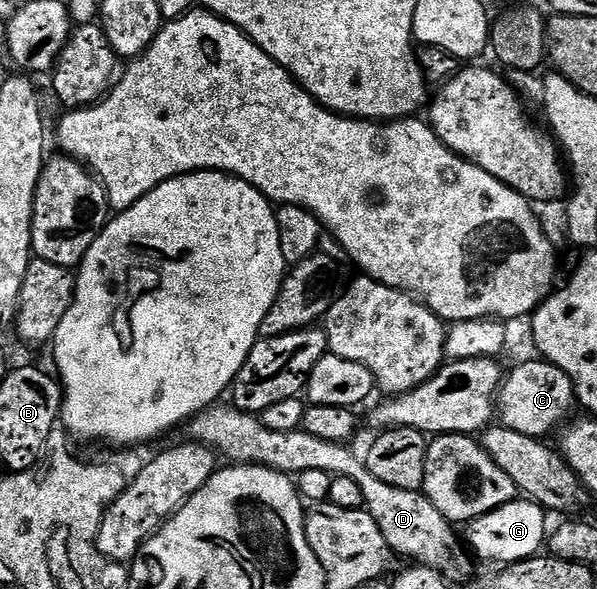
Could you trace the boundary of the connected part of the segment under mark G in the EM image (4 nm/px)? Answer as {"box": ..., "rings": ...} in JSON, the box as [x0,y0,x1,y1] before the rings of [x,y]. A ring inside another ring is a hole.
{"box":[465,499,549,566],"rings":[[[516,499],[505,503],[501,507],[497,507],[497,511],[489,511],[485,515],[481,515],[477,519],[466,522],[465,529],[467,529],[467,537],[465,533],[465,545],[468,550],[476,558],[480,557],[483,561],[501,561],[502,566],[509,566],[515,564],[517,561],[528,561],[530,557],[536,556],[540,552],[539,549],[544,548],[545,542],[549,537],[549,524],[547,525],[547,517],[549,518],[548,510],[543,506],[538,505],[535,501],[530,499]]]}

